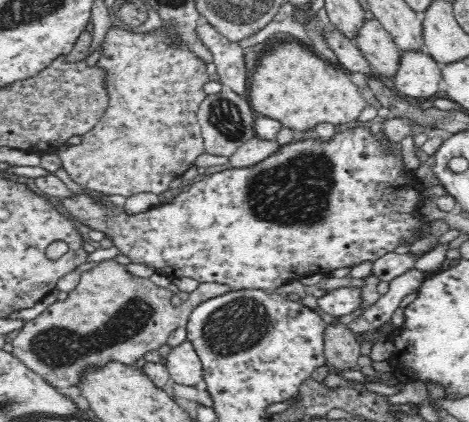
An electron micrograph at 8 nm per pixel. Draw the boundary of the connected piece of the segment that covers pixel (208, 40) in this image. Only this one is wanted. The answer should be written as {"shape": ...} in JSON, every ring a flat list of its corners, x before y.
{"shape":[[210,23,197,26,197,33,214,57,219,80,232,92,245,98,248,70,243,48,239,43,226,39]]}

